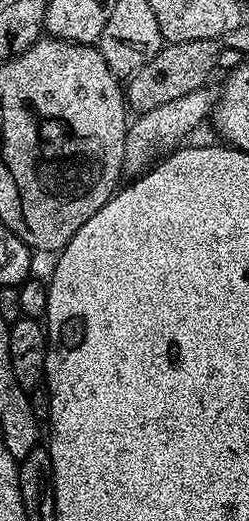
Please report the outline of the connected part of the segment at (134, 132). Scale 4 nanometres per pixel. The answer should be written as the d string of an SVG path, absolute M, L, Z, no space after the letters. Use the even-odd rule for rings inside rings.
M206 83L181 97L138 114L134 118L135 121L132 120L126 128L124 170L133 171L132 173L142 172L148 166L147 157L159 152L162 154L184 142L183 139L206 119L206 114L216 108L219 95L220 88L216 84L213 86L213 83Z

